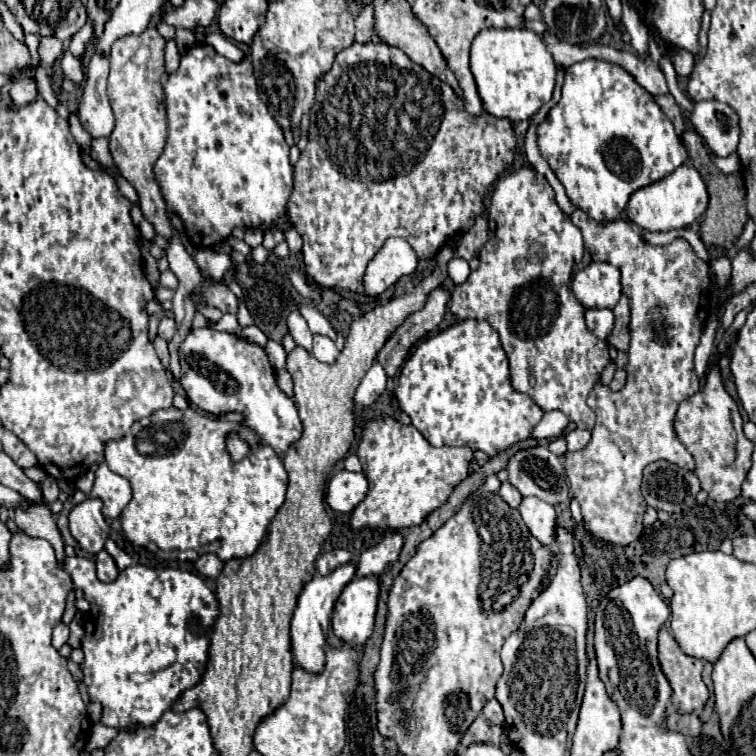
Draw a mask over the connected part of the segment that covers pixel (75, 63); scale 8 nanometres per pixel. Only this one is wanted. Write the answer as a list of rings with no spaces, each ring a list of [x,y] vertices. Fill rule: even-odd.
[[[66,50],[66,52],[62,54],[60,64],[62,64],[62,72],[64,72],[64,76],[66,76],[68,80],[72,80],[72,82],[76,82],[76,84],[82,84],[82,82],[84,82],[82,64],[80,64],[80,60],[78,60],[70,50]]]

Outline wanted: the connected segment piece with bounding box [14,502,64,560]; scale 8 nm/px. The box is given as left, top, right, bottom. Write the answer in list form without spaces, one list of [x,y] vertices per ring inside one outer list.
[[[28,502],[28,510],[16,510],[14,522],[22,528],[24,534],[48,540],[56,550],[56,558],[64,560],[64,540],[46,502]]]

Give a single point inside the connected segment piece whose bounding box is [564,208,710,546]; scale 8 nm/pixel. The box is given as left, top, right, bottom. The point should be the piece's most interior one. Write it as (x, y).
(667, 286)

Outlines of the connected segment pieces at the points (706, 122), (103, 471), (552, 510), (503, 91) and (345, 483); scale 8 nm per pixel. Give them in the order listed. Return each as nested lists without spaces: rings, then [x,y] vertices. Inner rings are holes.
[[[716,100],[694,102],[688,124],[702,136],[714,156],[728,156],[736,152],[740,126],[736,112],[728,104]]]
[[[100,462],[98,470],[96,470],[96,482],[94,482],[90,496],[100,498],[104,502],[102,514],[106,518],[118,518],[122,508],[132,498],[132,488],[130,488],[130,482],[126,478],[114,474],[106,466],[106,462]]]
[[[524,498],[520,504],[520,516],[528,526],[530,534],[552,548],[556,544],[556,526],[558,526],[558,508],[540,500],[540,498]]]
[[[486,28],[480,30],[480,34],[474,38],[470,46],[470,70],[474,76],[474,82],[478,86],[478,94],[482,100],[482,106],[488,114],[496,118],[508,118],[512,122],[518,120],[530,120],[544,104],[550,102],[556,82],[556,64],[552,54],[546,50],[542,38],[528,30],[528,28]]]
[[[340,470],[336,472],[326,488],[326,502],[334,512],[352,512],[368,492],[368,480],[360,472]]]

